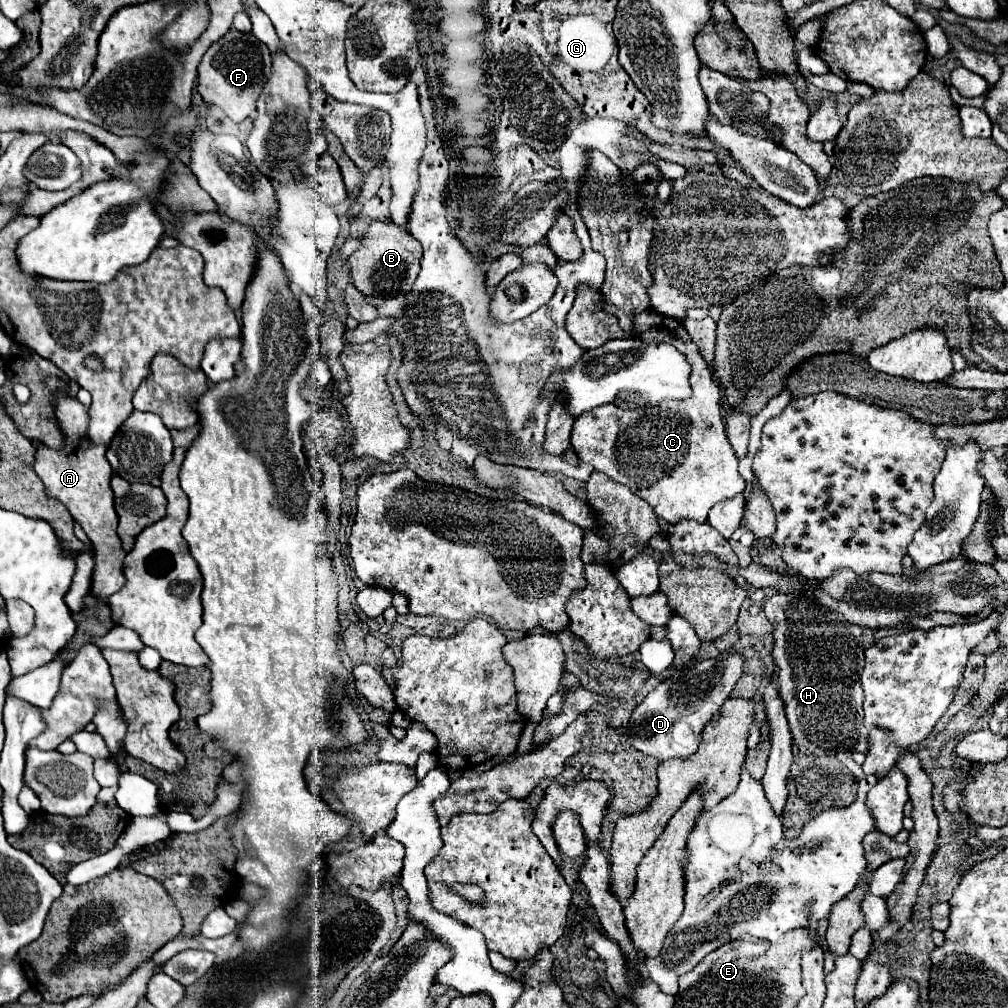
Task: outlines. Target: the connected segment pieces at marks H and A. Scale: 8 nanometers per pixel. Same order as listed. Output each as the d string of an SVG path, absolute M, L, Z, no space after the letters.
M791 592L791 594L775 594L773 598L769 598L765 602L763 610L765 610L767 620L775 626L775 630L773 630L773 652L771 652L771 658L773 658L775 666L777 666L777 670L779 670L779 676L777 676L777 680L779 680L779 694L783 698L785 716L787 716L789 728L793 732L793 742L797 744L799 752L813 754L813 756L833 756L839 750L867 754L869 752L869 736L867 736L867 730L863 726L863 690L861 690L861 682L859 682L859 676L861 676L861 670L863 670L863 664L865 664L863 628L845 622L845 618L841 618L841 614L837 614L837 612L825 610L825 606L821 606L813 596L807 596L807 594L795 594L795 592Z
M55 392L53 412L57 418L57 426L63 434L63 448L53 450L47 446L37 446L33 470L45 486L45 494L65 504L73 520L79 522L83 532L87 534L91 542L91 554L95 560L93 576L91 576L91 596L101 600L117 592L123 586L123 578L125 578L121 574L121 562L125 558L125 552L121 550L121 542L117 540L117 532L115 532L117 514L113 510L113 492L109 486L113 470L105 460L105 446L95 444L89 438L87 426L91 418L87 408L77 398L67 396L65 392Z

